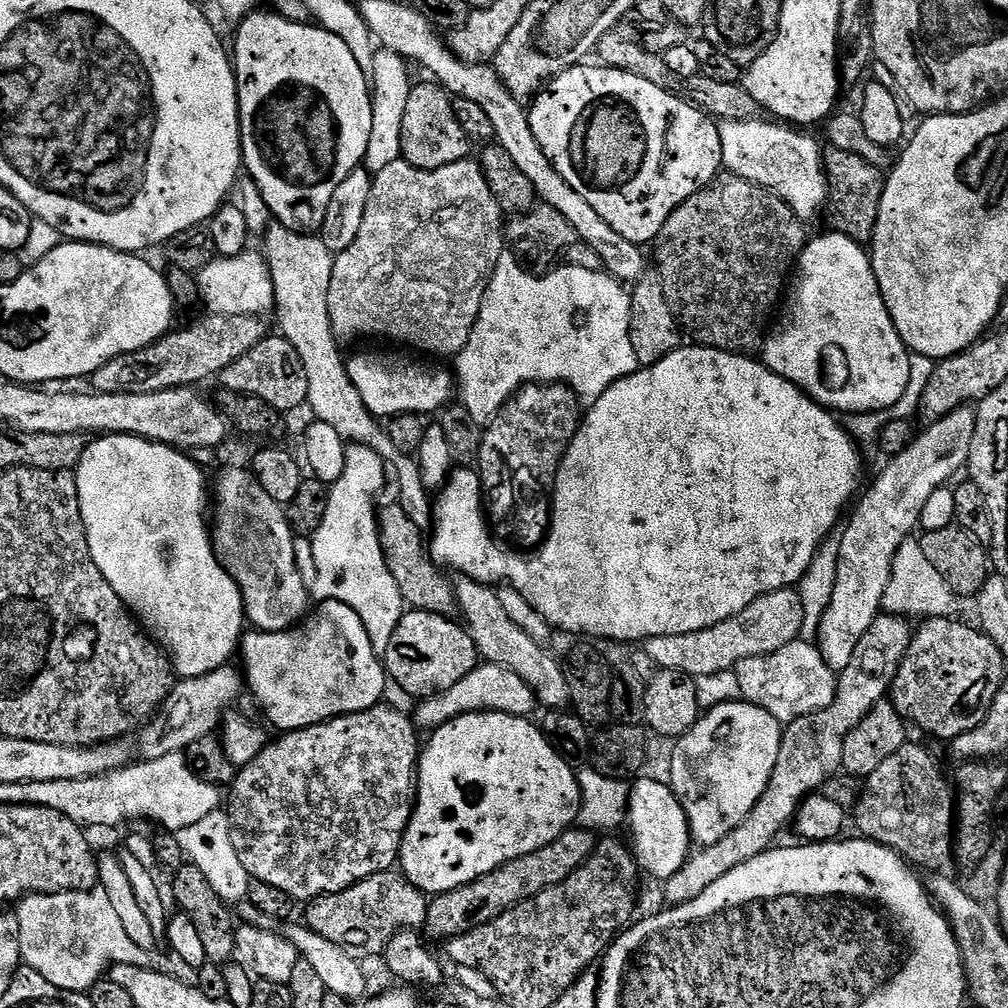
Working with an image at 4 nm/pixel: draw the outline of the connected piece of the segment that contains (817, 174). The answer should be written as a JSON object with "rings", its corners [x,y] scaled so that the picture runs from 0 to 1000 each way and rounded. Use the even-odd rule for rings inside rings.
{"rings":[[[755,117],[752,119],[719,119],[713,124],[714,140],[716,141],[716,157],[718,158],[717,166],[721,168],[725,174],[734,175],[738,179],[743,179],[746,183],[755,183],[756,186],[761,187],[772,196],[776,196],[784,204],[784,208],[788,208],[788,212],[794,218],[805,220],[810,213],[814,213],[815,207],[818,205],[821,196],[821,177],[817,170],[817,156],[815,154],[815,147],[813,147],[808,140],[802,135],[797,135],[797,130],[791,129],[786,125],[779,125],[774,121],[763,121],[761,118]]]}

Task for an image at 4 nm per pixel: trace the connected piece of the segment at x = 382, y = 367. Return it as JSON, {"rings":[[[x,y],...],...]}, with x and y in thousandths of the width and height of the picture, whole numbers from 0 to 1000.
{"rings":[[[361,349],[344,358],[347,379],[358,392],[363,407],[374,415],[390,415],[409,410],[433,409],[450,393],[450,373],[440,365],[416,361],[413,357],[396,357],[393,353],[376,353]]]}

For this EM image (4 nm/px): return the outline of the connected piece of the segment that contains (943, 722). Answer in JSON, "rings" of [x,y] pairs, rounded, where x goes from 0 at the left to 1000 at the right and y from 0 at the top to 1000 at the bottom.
{"rings":[[[931,611],[916,616],[913,624],[909,623],[901,647],[886,673],[883,686],[884,697],[898,715],[910,718],[917,726],[937,736],[942,736],[970,720],[978,712],[986,692],[990,688],[993,677],[998,674],[996,660],[998,654],[990,641],[971,622],[963,623],[949,613]]]}

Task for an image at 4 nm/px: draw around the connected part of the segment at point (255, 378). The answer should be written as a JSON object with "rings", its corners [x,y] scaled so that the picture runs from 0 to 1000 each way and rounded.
{"rings":[[[266,331],[252,347],[240,351],[224,367],[218,370],[217,380],[228,389],[238,389],[242,393],[255,393],[260,399],[268,399],[280,411],[286,411],[289,405],[301,402],[305,398],[305,375],[301,361],[297,357],[289,339],[279,331]]]}

